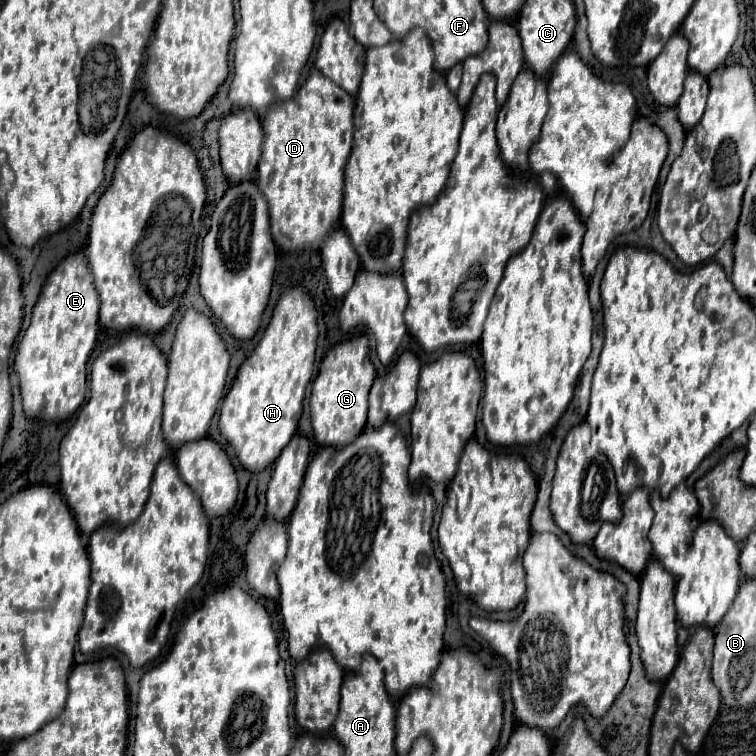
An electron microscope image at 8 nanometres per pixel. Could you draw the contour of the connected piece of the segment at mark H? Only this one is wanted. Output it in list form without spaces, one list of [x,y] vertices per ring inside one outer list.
[[[301,285],[285,289],[275,303],[271,323],[267,325],[261,341],[257,343],[253,353],[245,359],[245,363],[239,367],[233,385],[221,403],[219,431],[231,443],[231,447],[237,453],[239,463],[247,471],[263,471],[267,465],[271,465],[279,457],[283,447],[291,441],[293,433],[297,431],[297,423],[303,411],[305,389],[313,377],[317,333],[319,333],[317,331],[317,311],[315,311],[315,303],[311,295]]]

